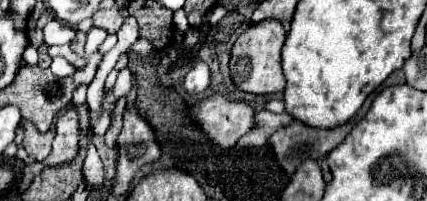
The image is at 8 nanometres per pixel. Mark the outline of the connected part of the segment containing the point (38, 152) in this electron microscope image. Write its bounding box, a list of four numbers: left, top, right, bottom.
[22,120,54,160]

